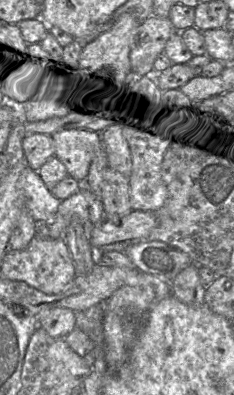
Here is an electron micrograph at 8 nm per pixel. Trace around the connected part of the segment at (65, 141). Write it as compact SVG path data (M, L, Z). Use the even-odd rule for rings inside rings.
M79 129L54 133L55 155L66 168L67 175L83 184L90 164L101 147L100 134L90 134Z

